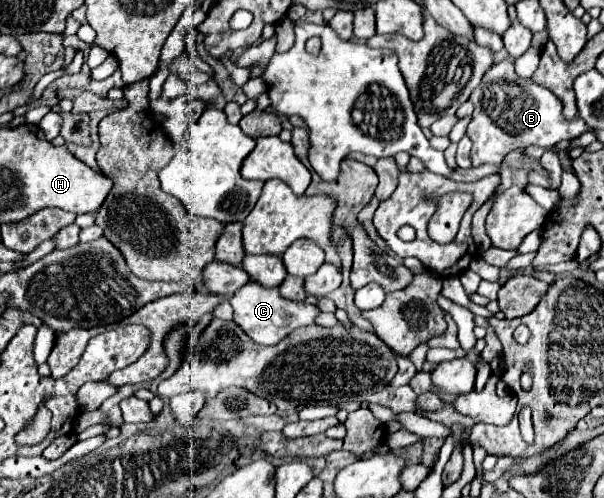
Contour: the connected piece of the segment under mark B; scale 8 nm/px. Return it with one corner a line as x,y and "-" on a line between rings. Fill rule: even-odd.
509,59
491,65
481,83
469,95
469,101
475,105
475,111
467,125
467,137
473,143
473,167
485,163
501,163
505,155
515,149
527,149
531,145
549,149
559,141
571,141
587,133
587,125
581,117
563,117
561,101
549,89
537,85
531,79
519,77

